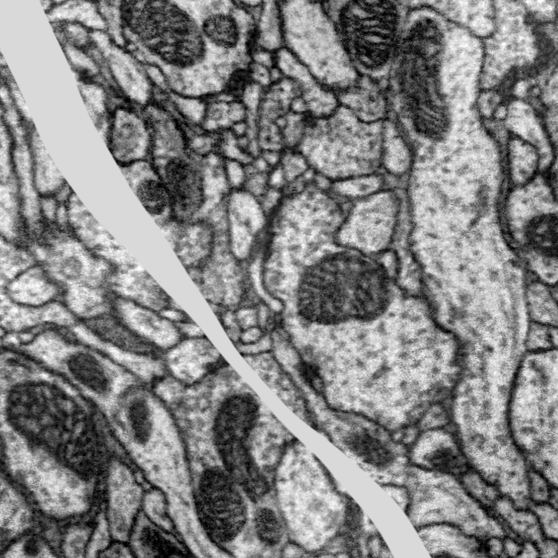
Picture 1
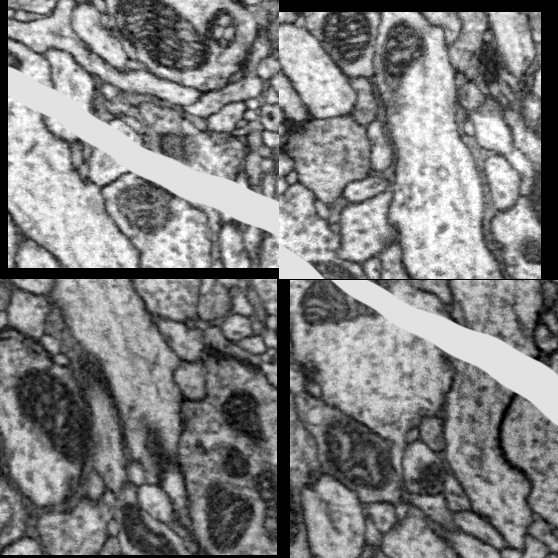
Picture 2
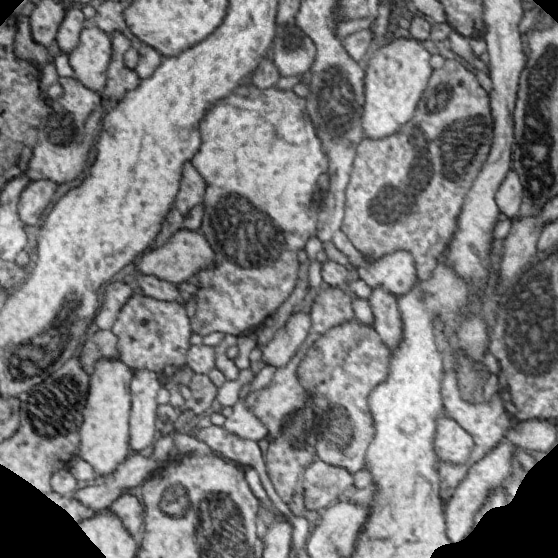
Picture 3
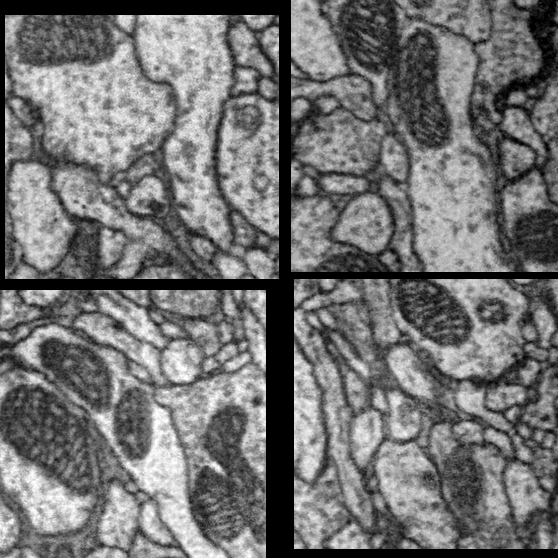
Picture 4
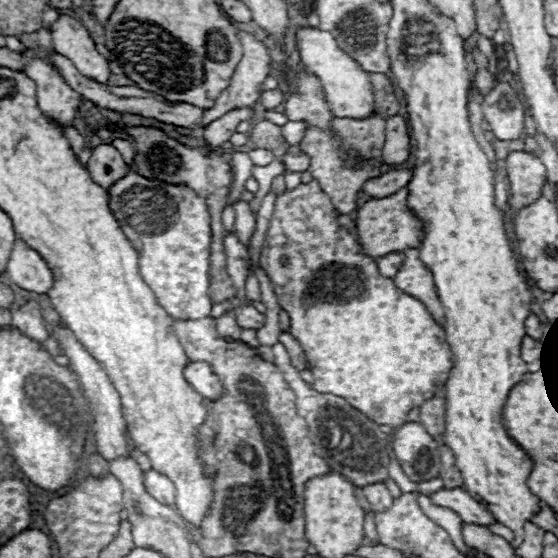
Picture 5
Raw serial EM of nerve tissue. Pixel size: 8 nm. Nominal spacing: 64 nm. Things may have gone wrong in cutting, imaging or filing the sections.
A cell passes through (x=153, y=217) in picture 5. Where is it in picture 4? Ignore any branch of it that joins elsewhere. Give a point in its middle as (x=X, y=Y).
(x=410, y=483)

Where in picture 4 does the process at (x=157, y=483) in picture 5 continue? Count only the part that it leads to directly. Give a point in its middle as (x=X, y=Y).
(x=151, y=525)

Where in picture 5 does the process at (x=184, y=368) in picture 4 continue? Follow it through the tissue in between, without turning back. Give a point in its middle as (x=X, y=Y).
(x=199, y=374)

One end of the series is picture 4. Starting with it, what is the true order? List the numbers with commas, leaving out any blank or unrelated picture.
4, 1, 3, 2, 5

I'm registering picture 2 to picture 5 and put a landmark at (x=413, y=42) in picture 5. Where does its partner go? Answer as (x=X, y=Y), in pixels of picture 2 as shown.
(x=401, y=44)

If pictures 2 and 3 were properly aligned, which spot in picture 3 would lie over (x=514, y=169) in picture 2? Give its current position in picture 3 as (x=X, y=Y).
(x=15, y=198)

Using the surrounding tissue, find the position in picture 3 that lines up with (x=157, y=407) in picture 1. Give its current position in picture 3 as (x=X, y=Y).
(x=445, y=265)

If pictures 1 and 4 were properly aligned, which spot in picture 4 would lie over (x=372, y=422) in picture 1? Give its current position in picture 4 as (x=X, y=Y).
(x=90, y=162)

